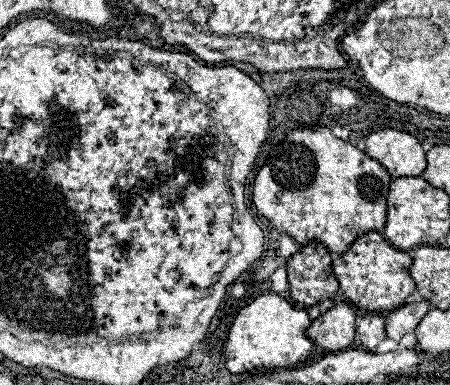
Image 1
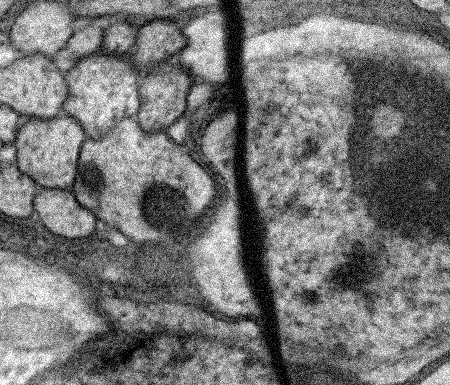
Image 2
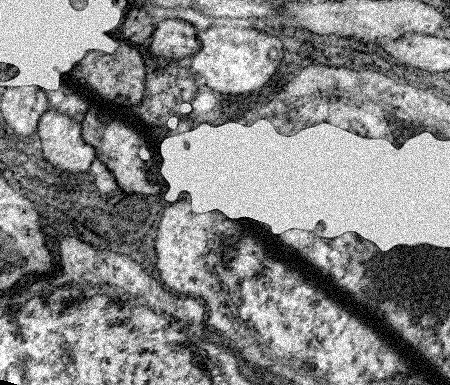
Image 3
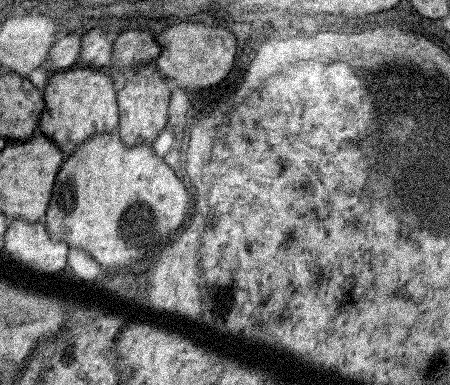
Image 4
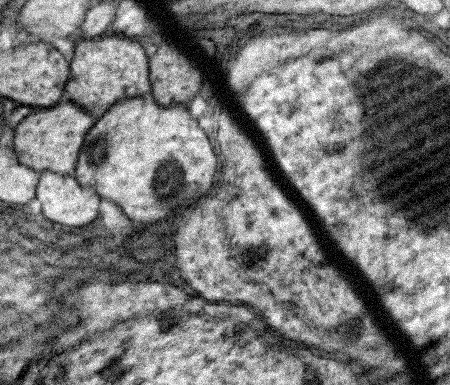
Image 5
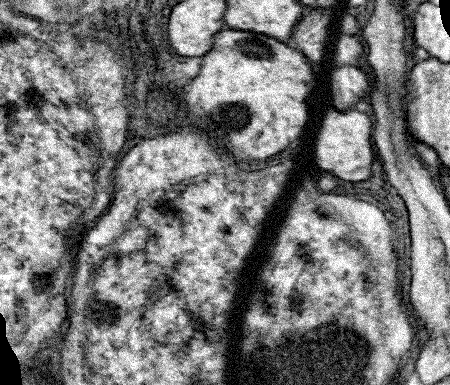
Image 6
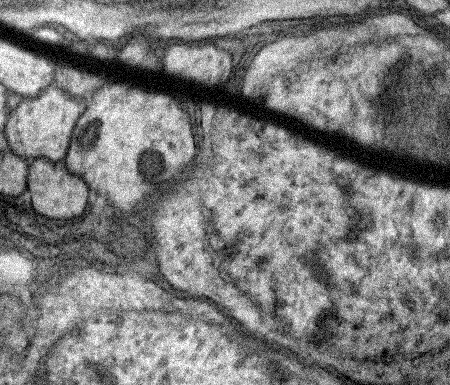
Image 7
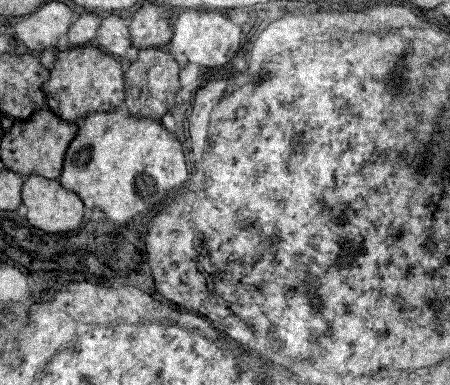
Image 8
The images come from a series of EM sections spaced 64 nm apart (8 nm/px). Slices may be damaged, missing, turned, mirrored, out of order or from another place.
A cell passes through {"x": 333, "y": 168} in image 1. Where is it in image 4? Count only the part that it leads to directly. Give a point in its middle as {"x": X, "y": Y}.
{"x": 123, "y": 203}

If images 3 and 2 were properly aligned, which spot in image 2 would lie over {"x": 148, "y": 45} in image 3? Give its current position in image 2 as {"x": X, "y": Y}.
{"x": 137, "y": 51}

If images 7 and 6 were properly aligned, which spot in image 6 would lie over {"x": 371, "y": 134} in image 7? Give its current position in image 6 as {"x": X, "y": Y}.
{"x": 308, "y": 328}

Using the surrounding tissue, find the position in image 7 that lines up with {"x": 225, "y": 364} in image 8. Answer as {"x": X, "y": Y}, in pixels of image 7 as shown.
{"x": 229, "y": 351}

